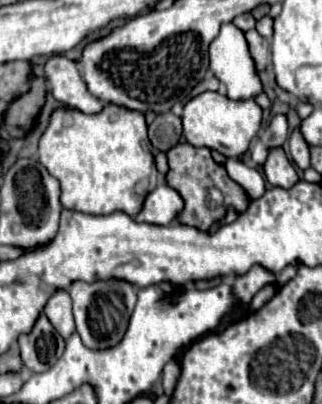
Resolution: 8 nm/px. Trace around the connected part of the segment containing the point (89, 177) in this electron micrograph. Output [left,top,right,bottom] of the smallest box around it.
[39,105,159,217]

